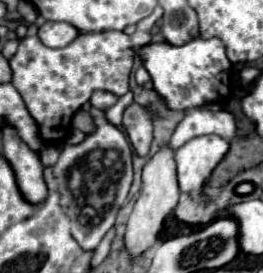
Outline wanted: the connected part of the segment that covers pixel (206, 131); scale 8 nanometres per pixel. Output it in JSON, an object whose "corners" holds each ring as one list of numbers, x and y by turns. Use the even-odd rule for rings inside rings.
{"corners":[[192,109,186,113,186,117,178,123,178,127,172,133,170,147,178,149,186,141,200,137,200,135,220,135,222,139,230,141,236,133,236,121,234,115,228,111,208,111,208,109]]}

